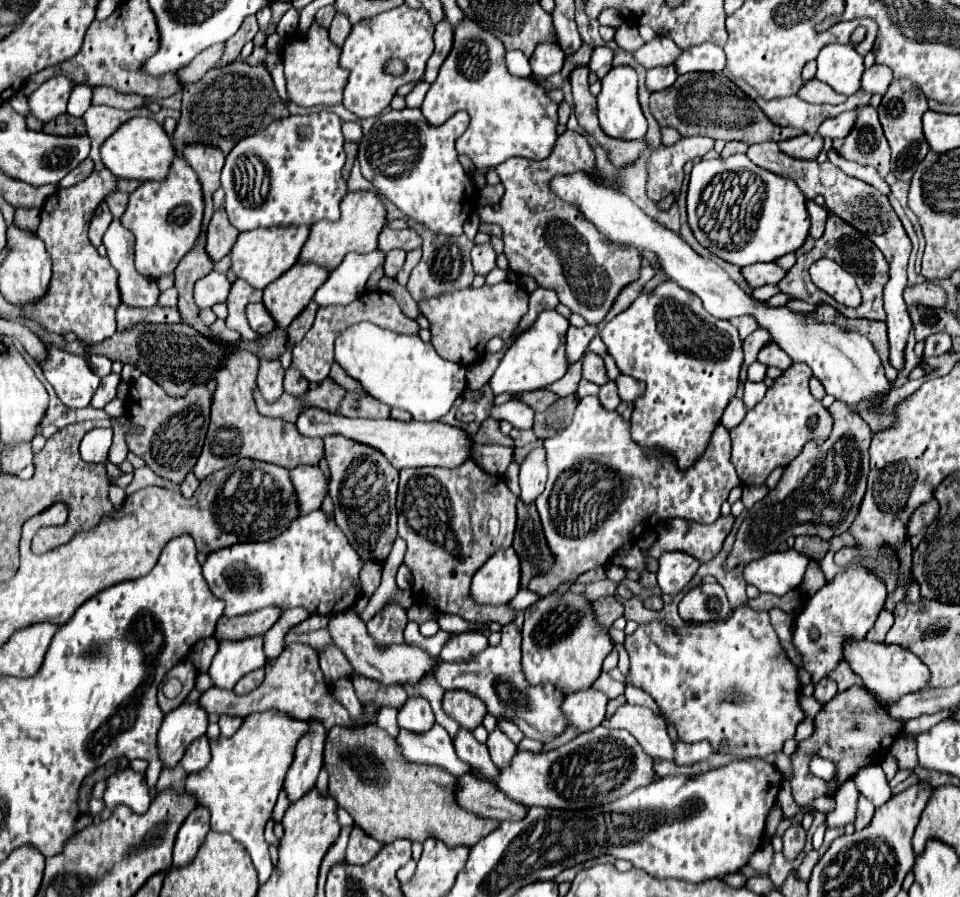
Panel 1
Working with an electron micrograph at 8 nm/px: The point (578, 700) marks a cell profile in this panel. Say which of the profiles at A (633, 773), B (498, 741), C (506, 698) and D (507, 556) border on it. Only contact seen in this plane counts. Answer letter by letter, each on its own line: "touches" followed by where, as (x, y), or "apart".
A: touches (591, 729)
B: apart
C: touches (563, 712)
D: apart

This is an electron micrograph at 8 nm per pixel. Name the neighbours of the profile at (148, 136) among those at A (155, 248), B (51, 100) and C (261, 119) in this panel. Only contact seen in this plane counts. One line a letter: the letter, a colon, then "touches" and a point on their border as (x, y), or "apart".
A: touches (167, 174)
B: apart
C: touches (175, 144)

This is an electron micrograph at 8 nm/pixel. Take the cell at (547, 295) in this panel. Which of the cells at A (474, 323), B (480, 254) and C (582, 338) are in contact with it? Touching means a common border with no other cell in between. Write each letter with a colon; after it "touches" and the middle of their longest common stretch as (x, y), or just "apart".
A: touches (524, 313)
B: apart
C: apart

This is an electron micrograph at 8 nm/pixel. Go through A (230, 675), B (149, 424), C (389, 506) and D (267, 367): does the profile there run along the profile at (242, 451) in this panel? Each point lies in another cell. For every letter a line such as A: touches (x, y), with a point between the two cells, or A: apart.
A: apart
B: touches (206, 431)
C: touches (324, 448)
D: touches (256, 375)

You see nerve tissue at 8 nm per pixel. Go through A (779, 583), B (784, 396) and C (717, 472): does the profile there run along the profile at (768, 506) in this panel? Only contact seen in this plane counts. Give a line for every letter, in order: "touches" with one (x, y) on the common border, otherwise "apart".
A: touches (759, 557)
B: touches (814, 440)
C: apart

